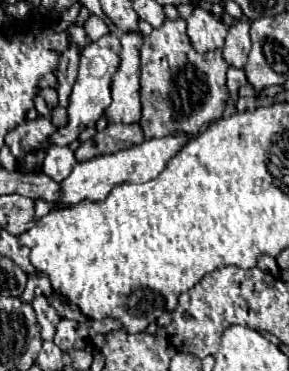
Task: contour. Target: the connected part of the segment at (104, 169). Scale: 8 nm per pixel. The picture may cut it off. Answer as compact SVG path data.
M186 134L166 136L166 138L158 138L158 140L144 140L142 144L132 146L128 150L120 150L120 152L114 152L114 154L96 156L92 160L78 162L74 166L72 174L66 180L60 182L62 198L54 206L74 206L74 204L78 204L82 200L100 202L118 184L124 184L124 182L148 182L148 180L156 178L166 168L166 162L184 146L186 140L188 140Z

